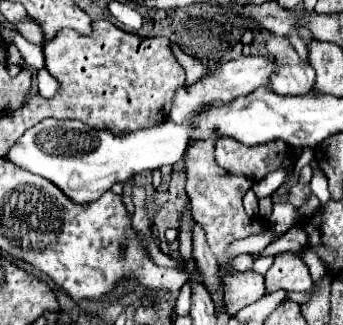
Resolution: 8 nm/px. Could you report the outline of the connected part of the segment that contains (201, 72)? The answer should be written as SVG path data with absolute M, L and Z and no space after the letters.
M173 46L173 52L175 52L177 60L181 62L181 66L183 66L185 72L187 72L187 84L193 84L193 80L205 76L207 68L205 68L199 60L195 60L195 58L191 58L191 56L187 56L187 54L183 54L177 46Z

